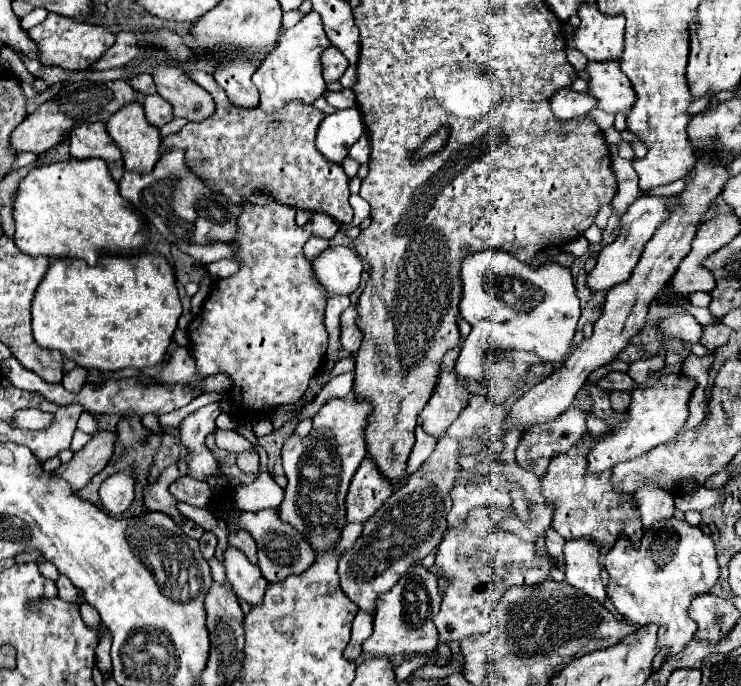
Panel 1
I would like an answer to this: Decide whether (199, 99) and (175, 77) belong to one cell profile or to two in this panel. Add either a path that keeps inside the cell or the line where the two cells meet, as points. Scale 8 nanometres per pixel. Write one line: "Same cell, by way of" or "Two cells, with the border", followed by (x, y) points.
Same cell, by way of (187, 88)

